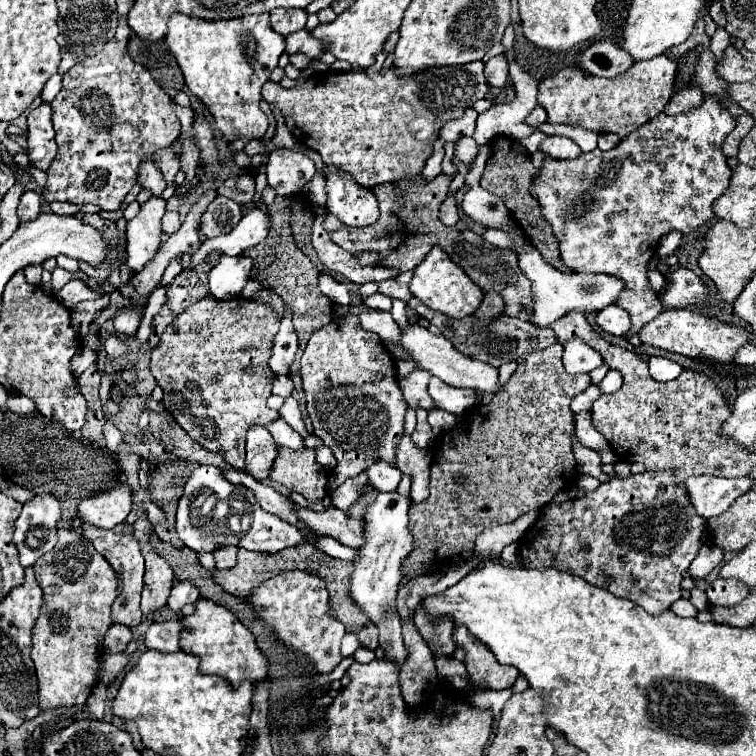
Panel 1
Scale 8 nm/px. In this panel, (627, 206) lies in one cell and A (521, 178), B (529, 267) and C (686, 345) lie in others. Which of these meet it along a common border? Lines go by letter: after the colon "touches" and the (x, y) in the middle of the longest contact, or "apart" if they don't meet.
A: touches (548, 221)
B: touches (599, 272)
C: touches (651, 320)

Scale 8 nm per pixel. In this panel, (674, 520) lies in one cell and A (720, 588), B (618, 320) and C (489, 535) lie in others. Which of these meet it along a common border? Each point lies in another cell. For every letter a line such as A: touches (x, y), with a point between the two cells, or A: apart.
A: apart
B: apart
C: touches (529, 526)

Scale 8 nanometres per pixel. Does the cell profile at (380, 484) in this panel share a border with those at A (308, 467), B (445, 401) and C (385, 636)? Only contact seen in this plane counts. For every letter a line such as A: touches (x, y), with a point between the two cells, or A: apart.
A: apart
B: apart
C: touches (386, 491)

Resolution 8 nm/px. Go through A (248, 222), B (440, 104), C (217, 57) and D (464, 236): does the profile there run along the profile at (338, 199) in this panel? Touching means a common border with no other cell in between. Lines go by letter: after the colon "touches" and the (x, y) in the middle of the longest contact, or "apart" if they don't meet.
A: apart
B: touches (353, 178)
C: apart
D: touches (374, 221)

